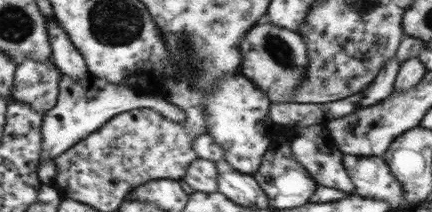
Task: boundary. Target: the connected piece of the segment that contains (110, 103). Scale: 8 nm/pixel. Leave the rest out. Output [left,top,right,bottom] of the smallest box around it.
[41,74,186,160]

